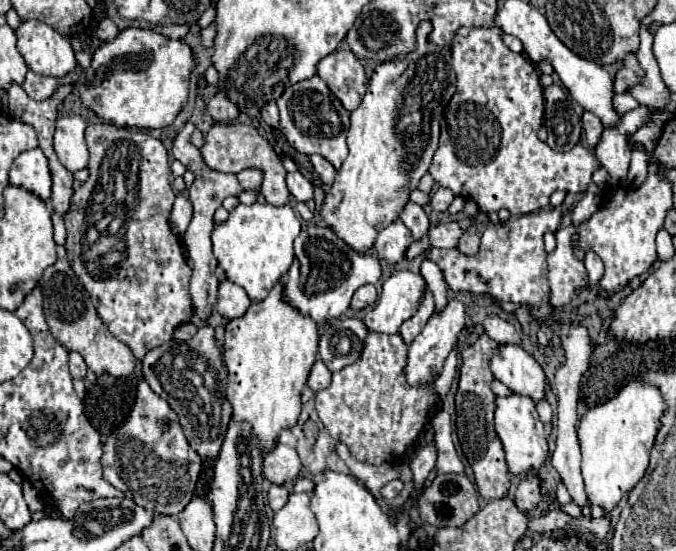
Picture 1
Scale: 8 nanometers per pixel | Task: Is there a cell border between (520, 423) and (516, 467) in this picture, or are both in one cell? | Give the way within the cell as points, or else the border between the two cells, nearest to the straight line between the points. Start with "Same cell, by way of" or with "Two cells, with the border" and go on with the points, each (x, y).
Same cell, by way of (517, 444)

